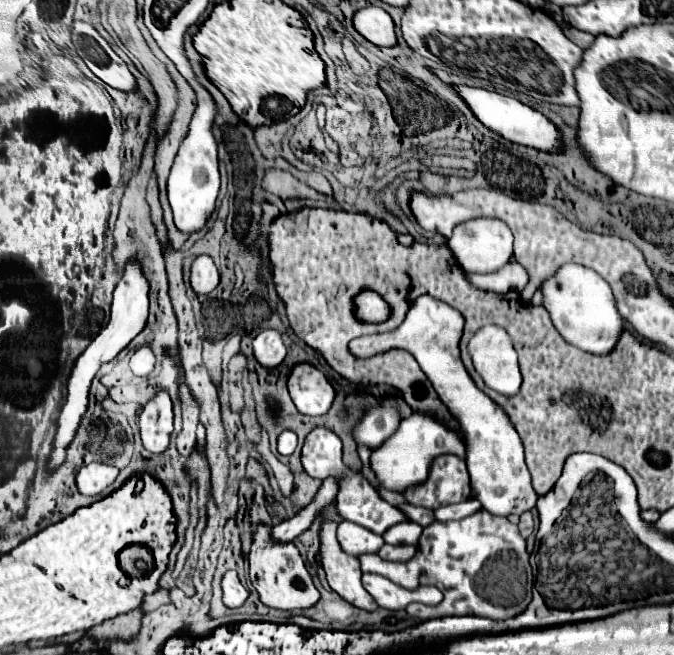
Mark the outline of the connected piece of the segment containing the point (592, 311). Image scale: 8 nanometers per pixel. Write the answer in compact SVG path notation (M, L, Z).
M578 264L562 266L558 274L548 278L542 284L544 290L544 308L550 312L550 318L560 332L560 336L590 354L610 354L620 334L624 330L624 320L616 310L612 290L606 280L602 280L594 270Z

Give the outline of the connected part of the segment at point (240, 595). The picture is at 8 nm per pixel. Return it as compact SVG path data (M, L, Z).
M228 570L222 578L222 590L224 590L224 604L230 608L238 608L248 598L248 590L240 584L238 574L234 570Z

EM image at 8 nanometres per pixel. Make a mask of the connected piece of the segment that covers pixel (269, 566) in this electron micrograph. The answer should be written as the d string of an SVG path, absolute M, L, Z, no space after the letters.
M258 524L252 528L250 580L252 580L252 586L260 594L260 600L270 608L280 608L280 610L310 608L320 598L294 542L272 540L272 526L268 526L268 524Z

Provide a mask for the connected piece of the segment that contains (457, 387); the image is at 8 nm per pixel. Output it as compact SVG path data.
M422 294L412 302L404 322L394 332L356 338L354 342L350 342L350 350L356 356L374 356L390 348L408 350L420 364L420 370L434 386L450 416L460 424L474 498L478 498L482 502L482 508L490 510L490 514L522 514L526 510L532 510L538 500L524 462L524 448L506 412L482 390L478 390L470 374L466 372L458 350L462 328L464 316L458 310L454 310L446 302Z

